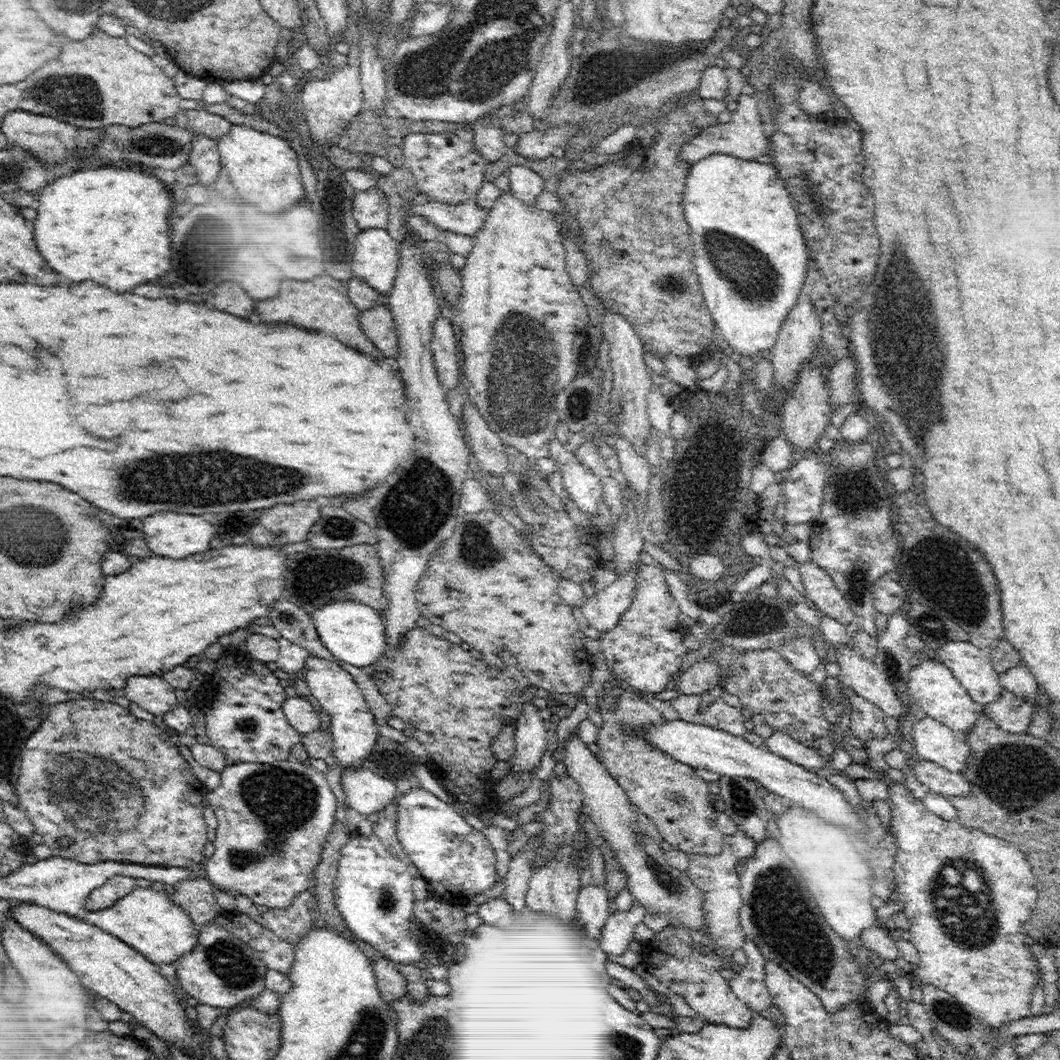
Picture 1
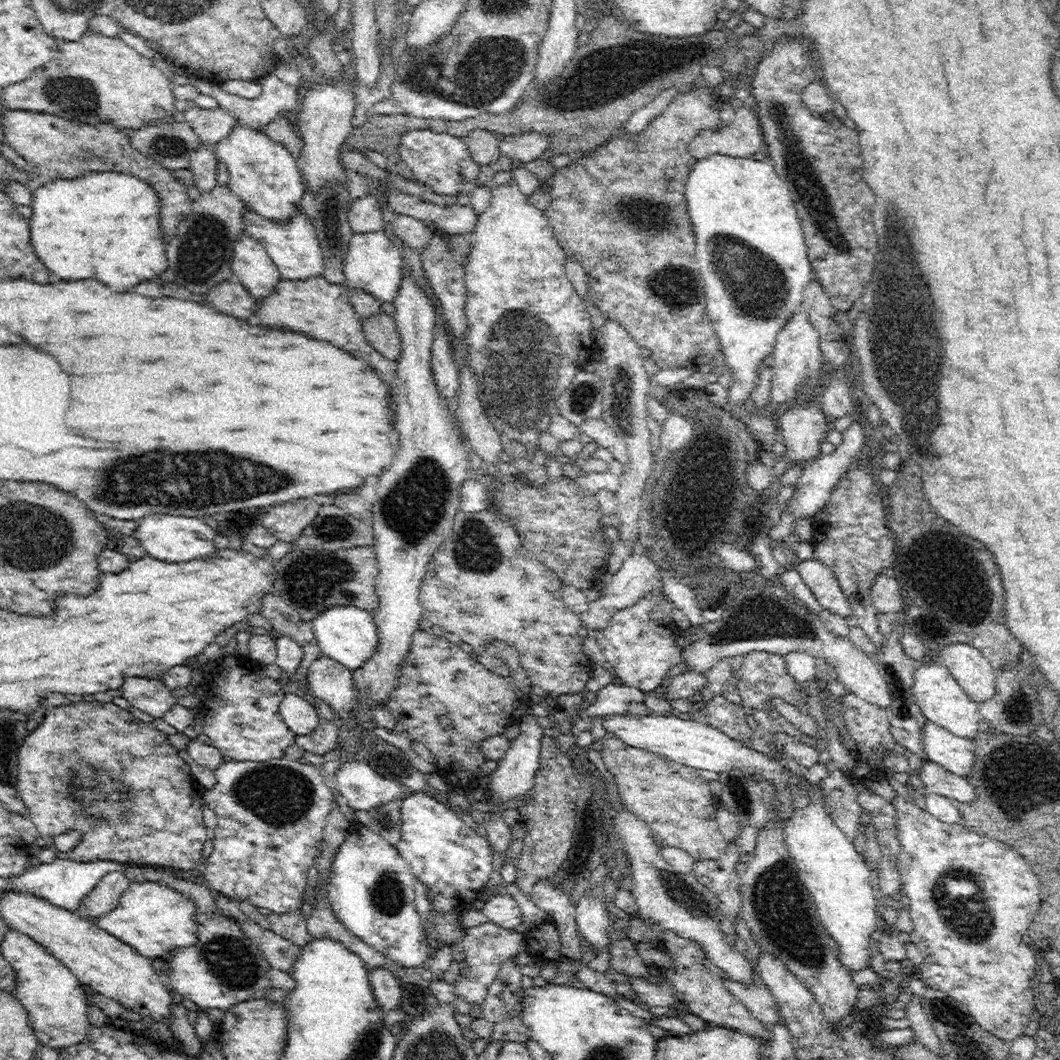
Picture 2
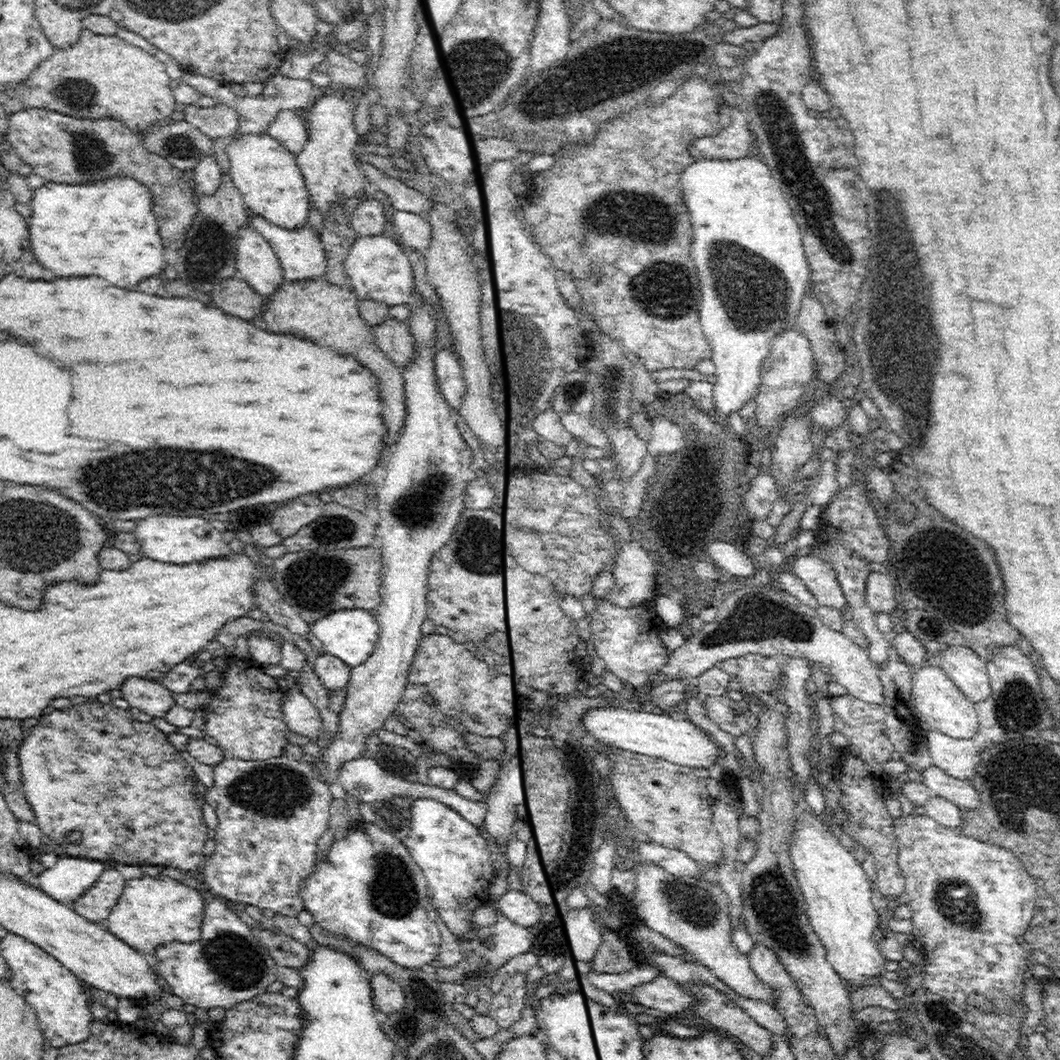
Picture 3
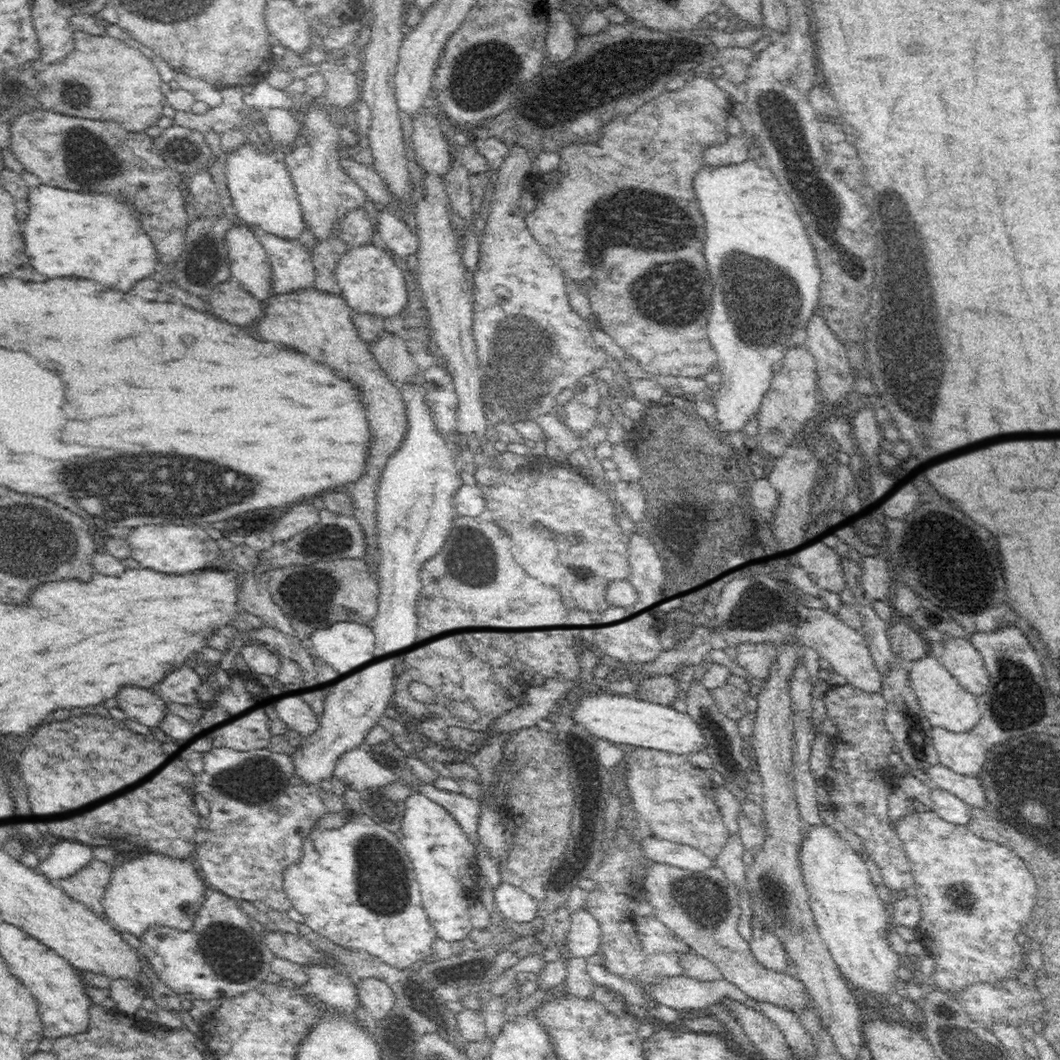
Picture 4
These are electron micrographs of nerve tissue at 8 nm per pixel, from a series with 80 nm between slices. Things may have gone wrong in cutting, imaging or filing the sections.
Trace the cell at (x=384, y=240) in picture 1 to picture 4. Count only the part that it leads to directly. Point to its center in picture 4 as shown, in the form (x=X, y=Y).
(x=372, y=282)

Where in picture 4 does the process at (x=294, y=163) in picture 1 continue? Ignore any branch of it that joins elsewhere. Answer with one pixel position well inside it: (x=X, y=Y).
(x=261, y=192)

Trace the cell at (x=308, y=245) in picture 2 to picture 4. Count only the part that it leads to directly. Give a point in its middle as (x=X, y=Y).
(x=291, y=269)

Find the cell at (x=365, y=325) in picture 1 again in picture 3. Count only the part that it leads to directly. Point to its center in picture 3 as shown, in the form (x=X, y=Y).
(x=394, y=338)

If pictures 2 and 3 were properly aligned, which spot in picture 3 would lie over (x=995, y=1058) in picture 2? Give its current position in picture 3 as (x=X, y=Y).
(x=990, y=1059)

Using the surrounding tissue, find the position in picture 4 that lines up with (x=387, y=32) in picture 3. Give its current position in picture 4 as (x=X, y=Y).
(x=375, y=36)

